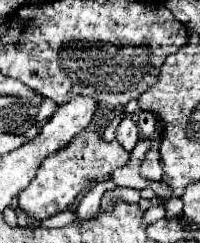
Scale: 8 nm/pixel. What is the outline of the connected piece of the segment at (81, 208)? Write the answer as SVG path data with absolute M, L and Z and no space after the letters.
M106 180L95 185L82 198L76 208L78 216L81 218L91 218L100 210L102 195L107 190L114 190L116 184L114 180Z

